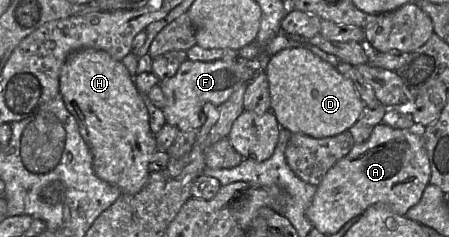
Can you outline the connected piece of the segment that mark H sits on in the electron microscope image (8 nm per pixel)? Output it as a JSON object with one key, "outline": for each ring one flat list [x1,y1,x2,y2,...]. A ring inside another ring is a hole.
{"outline":[[88,48,73,52,61,68,59,89,68,111,78,123,81,136,90,148,97,177,117,186,122,193,138,193,148,180,148,163,157,150,157,141,150,129,148,110,125,65,102,50]]}

